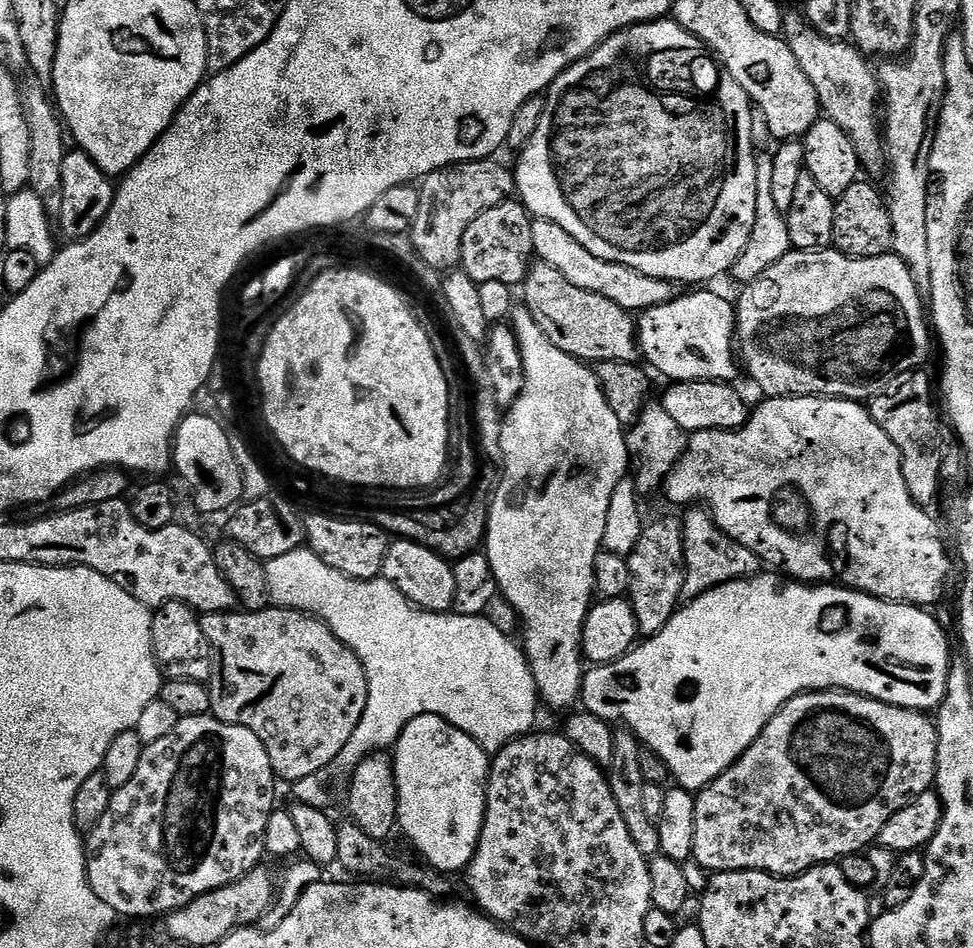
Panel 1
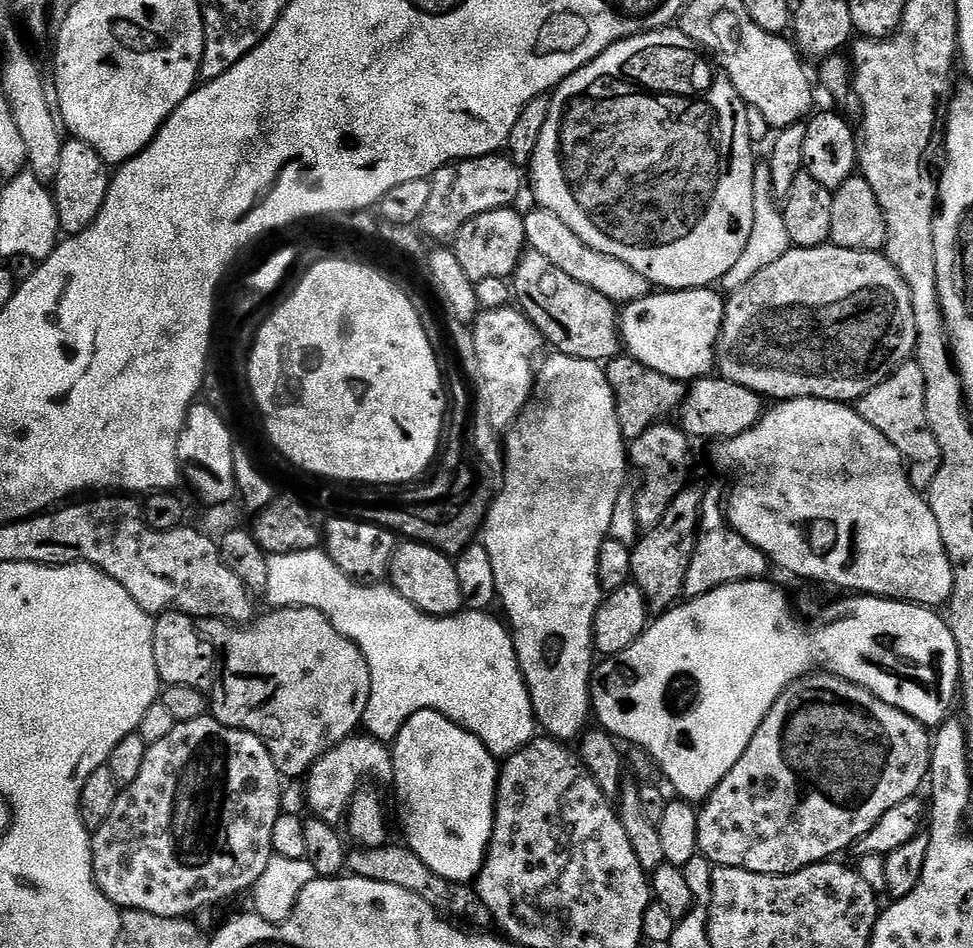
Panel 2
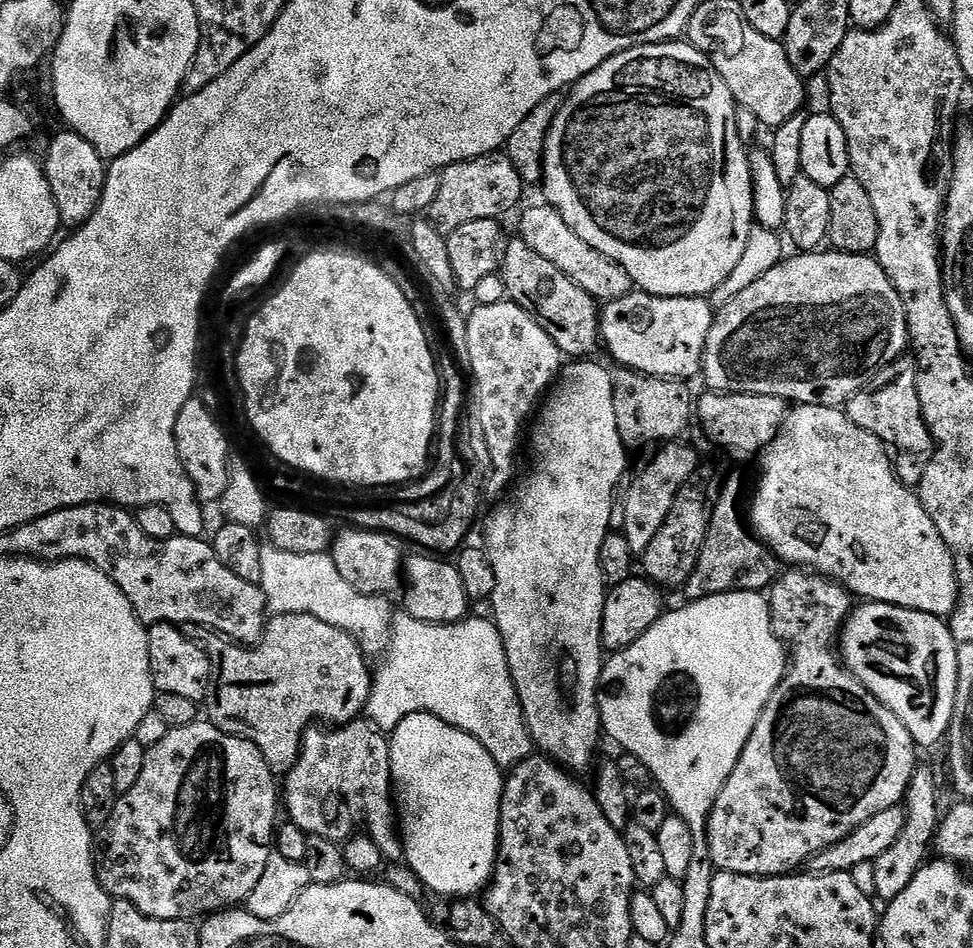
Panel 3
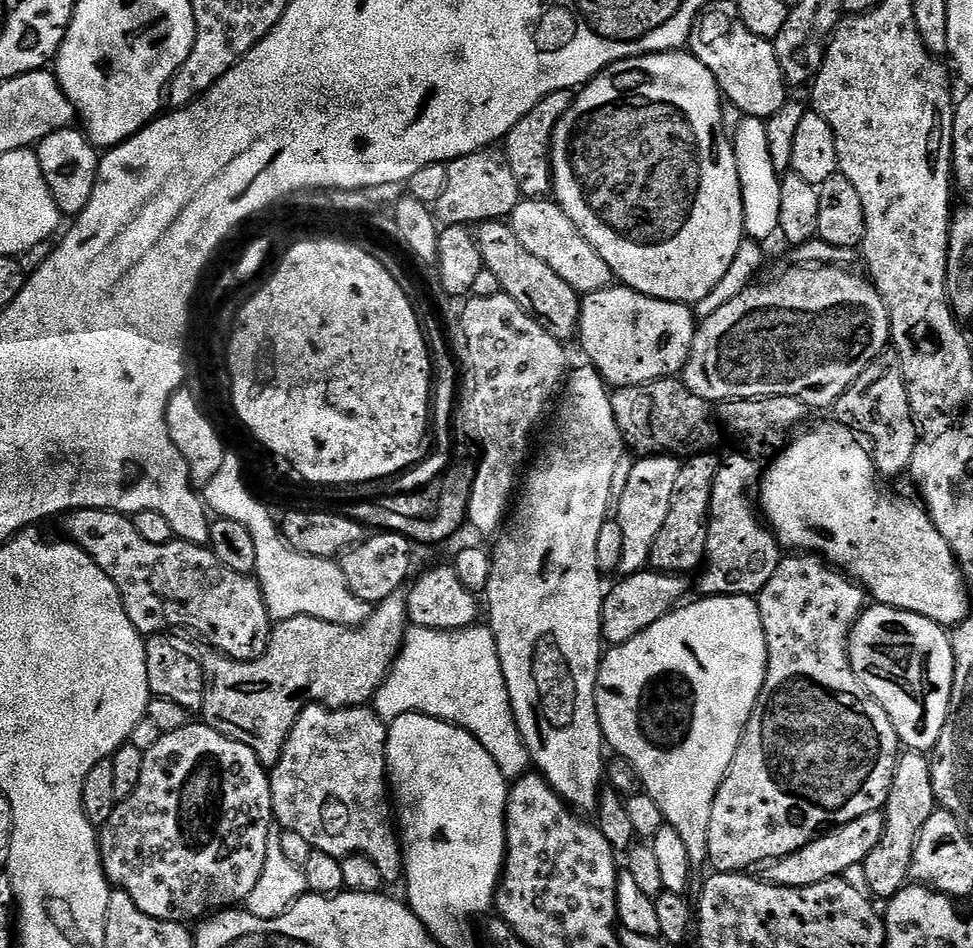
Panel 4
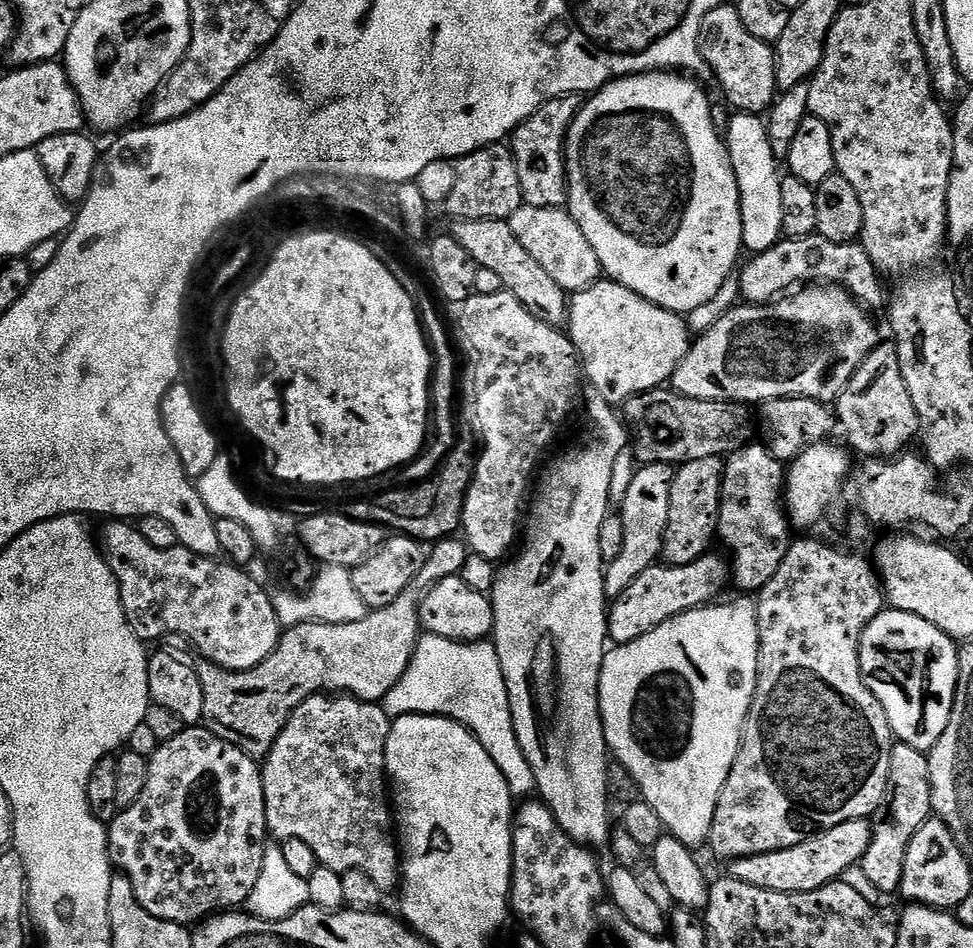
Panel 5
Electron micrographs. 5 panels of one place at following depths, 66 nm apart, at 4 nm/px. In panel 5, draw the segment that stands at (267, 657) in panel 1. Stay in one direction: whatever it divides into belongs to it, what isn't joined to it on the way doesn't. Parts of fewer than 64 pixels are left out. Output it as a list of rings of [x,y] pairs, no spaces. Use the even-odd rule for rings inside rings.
[[[449,538],[437,540],[427,549],[424,565],[418,574],[414,574],[414,582],[390,602],[385,608],[371,609],[358,622],[345,624],[296,624],[281,635],[278,646],[266,662],[254,666],[245,672],[228,672],[212,661],[201,659],[195,665],[196,673],[202,684],[202,721],[203,727],[213,732],[218,738],[238,746],[247,756],[260,762],[268,755],[278,734],[282,732],[292,711],[310,696],[321,694],[347,694],[360,700],[373,702],[383,701],[384,696],[406,674],[406,666],[410,666],[410,658],[416,649],[416,641],[422,635],[418,609],[420,599],[427,594],[442,578],[450,578],[460,574],[464,564],[466,548],[459,539]]]

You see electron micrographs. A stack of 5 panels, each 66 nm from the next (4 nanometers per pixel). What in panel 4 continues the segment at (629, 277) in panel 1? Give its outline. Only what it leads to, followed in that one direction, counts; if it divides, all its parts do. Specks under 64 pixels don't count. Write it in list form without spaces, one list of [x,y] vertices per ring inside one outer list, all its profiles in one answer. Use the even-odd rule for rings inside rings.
[[[521,199],[520,205],[512,211],[510,227],[514,238],[518,238],[518,242],[522,242],[522,246],[526,246],[530,254],[534,254],[534,258],[546,262],[546,266],[550,266],[550,270],[554,270],[554,274],[558,274],[558,278],[562,278],[562,282],[570,285],[575,292],[587,294],[613,287],[614,277],[610,266],[606,266],[606,258],[602,258],[596,253],[594,246],[586,242],[578,226],[570,222],[555,199]]]

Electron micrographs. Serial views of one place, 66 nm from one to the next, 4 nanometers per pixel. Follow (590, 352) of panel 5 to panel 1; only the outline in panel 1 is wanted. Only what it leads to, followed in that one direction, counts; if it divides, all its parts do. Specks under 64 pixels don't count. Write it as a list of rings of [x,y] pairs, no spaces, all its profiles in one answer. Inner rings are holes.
[[[692,290],[689,296],[684,296],[684,294],[677,295],[675,300],[666,302],[662,306],[654,306],[653,308],[648,308],[645,312],[639,313],[638,316],[638,338],[641,342],[641,351],[643,359],[649,360],[658,371],[664,376],[669,376],[667,379],[669,381],[675,382],[677,380],[722,380],[725,382],[735,381],[736,376],[736,364],[738,368],[738,352],[734,345],[737,343],[738,337],[736,334],[736,309],[734,307],[733,301],[727,300],[724,296],[719,296],[716,292],[704,292],[708,290]]]

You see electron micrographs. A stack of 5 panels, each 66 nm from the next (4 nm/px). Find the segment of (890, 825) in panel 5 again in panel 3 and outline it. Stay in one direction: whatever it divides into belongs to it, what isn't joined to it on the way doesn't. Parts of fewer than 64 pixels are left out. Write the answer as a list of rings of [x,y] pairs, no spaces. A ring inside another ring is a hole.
[[[924,766],[917,767],[912,775],[906,795],[906,826],[902,826],[902,834],[898,834],[898,842],[886,850],[877,860],[872,861],[874,866],[874,890],[881,901],[887,902],[898,898],[910,882],[914,882],[914,874],[924,867],[930,856],[936,836],[936,829],[942,819],[942,808],[936,805],[936,778],[931,770]]]

